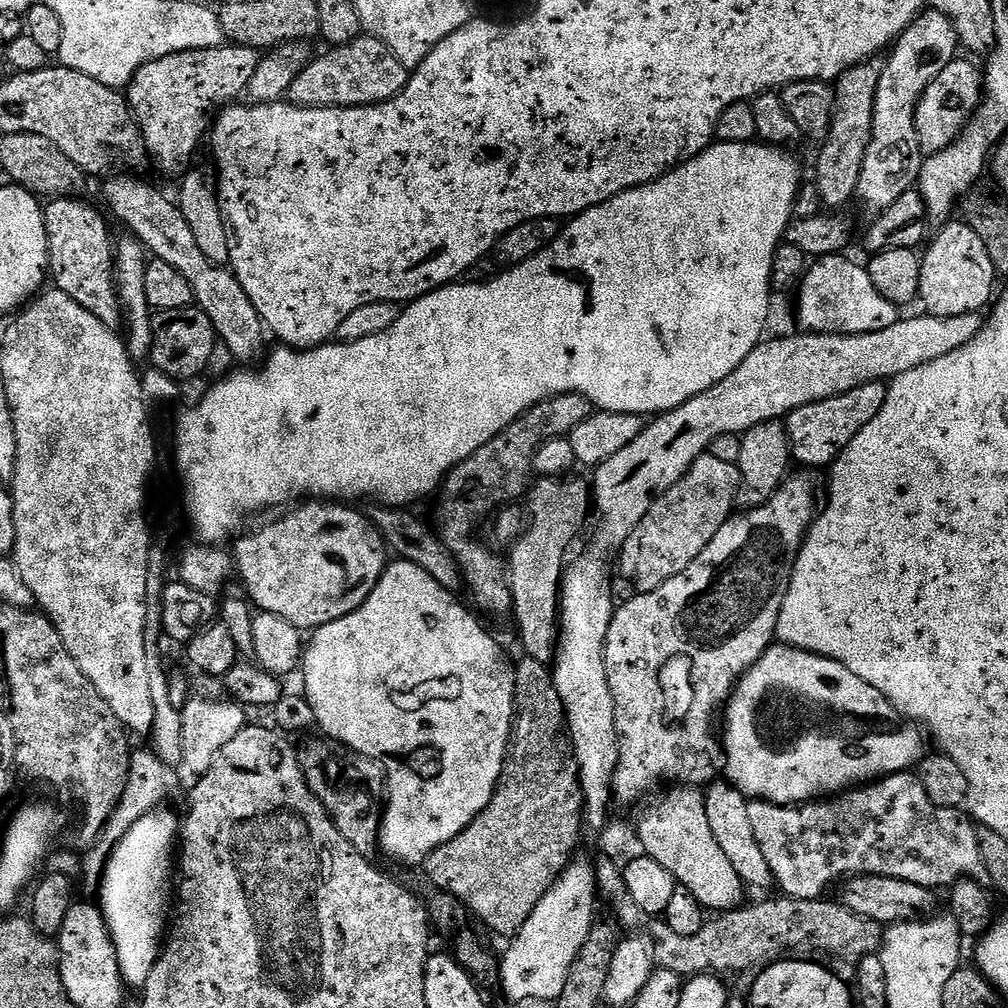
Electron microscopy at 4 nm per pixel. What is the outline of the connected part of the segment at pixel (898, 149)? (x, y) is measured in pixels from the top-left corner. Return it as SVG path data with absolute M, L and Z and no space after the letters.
M925 10L910 27L900 35L891 49L892 57L883 61L878 82L878 94L874 100L874 126L870 146L866 150L866 162L862 162L862 178L858 182L859 199L864 199L866 207L872 214L879 214L887 210L902 194L906 194L917 183L920 176L922 153L918 142L918 130L916 129L916 111L918 110L922 94L946 66L950 66L952 60L957 59L961 43L956 36L955 26L952 20L944 13L935 10Z

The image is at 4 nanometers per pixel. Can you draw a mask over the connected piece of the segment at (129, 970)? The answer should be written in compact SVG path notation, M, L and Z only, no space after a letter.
M157 810L144 816L133 824L124 838L118 842L104 868L103 880L98 889L98 907L104 914L108 933L118 954L118 966L125 985L143 989L146 978L150 978L150 970L154 970L160 959L162 941L166 936L166 920L164 924L164 907L170 904L170 893L174 888L174 849L178 844L178 816L172 812Z

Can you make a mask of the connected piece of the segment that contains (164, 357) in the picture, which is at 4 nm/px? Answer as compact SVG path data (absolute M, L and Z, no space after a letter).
M198 307L156 312L152 318L151 367L177 382L192 380L209 371L218 337L210 318Z

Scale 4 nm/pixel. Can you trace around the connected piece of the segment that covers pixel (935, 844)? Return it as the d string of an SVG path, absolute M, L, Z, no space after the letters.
M911 771L895 772L855 790L799 806L772 804L769 800L756 798L749 803L748 813L775 885L780 886L784 896L793 896L796 900L819 900L831 884L839 885L854 876L893 876L941 890L957 880L979 877L982 872L977 825L965 813L964 817L960 808L934 806L919 775Z

